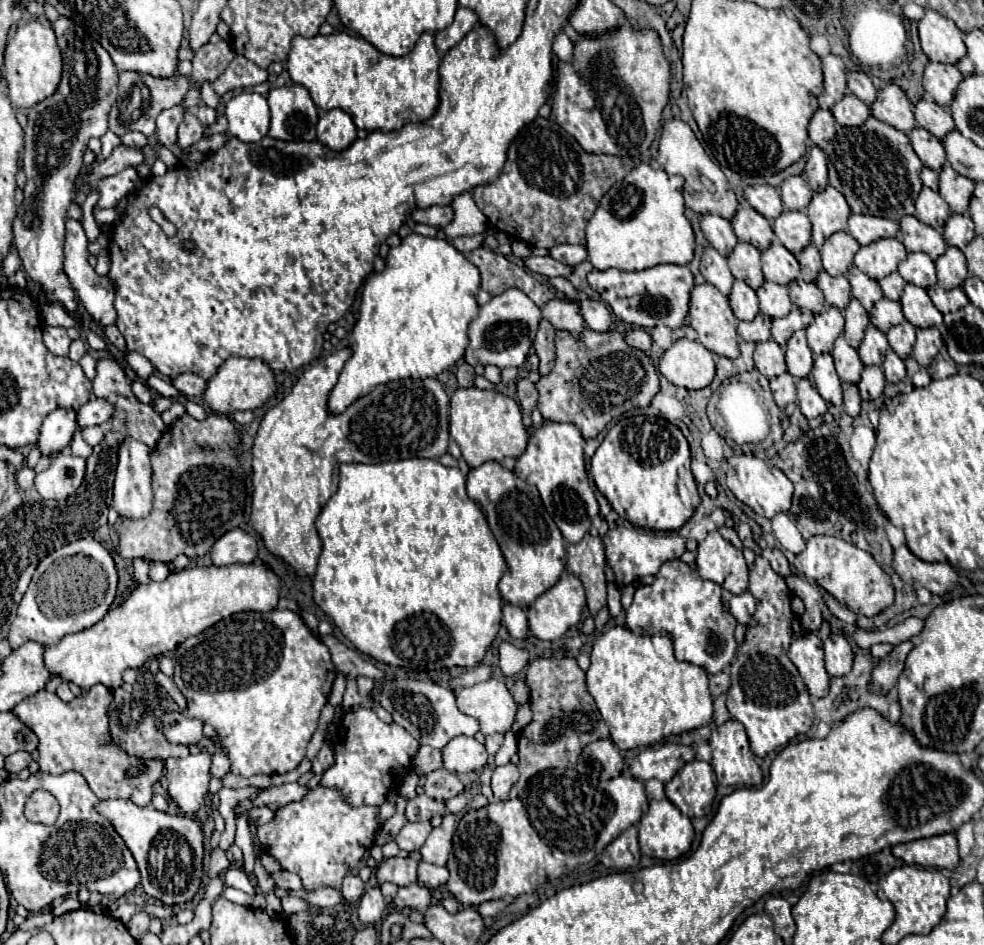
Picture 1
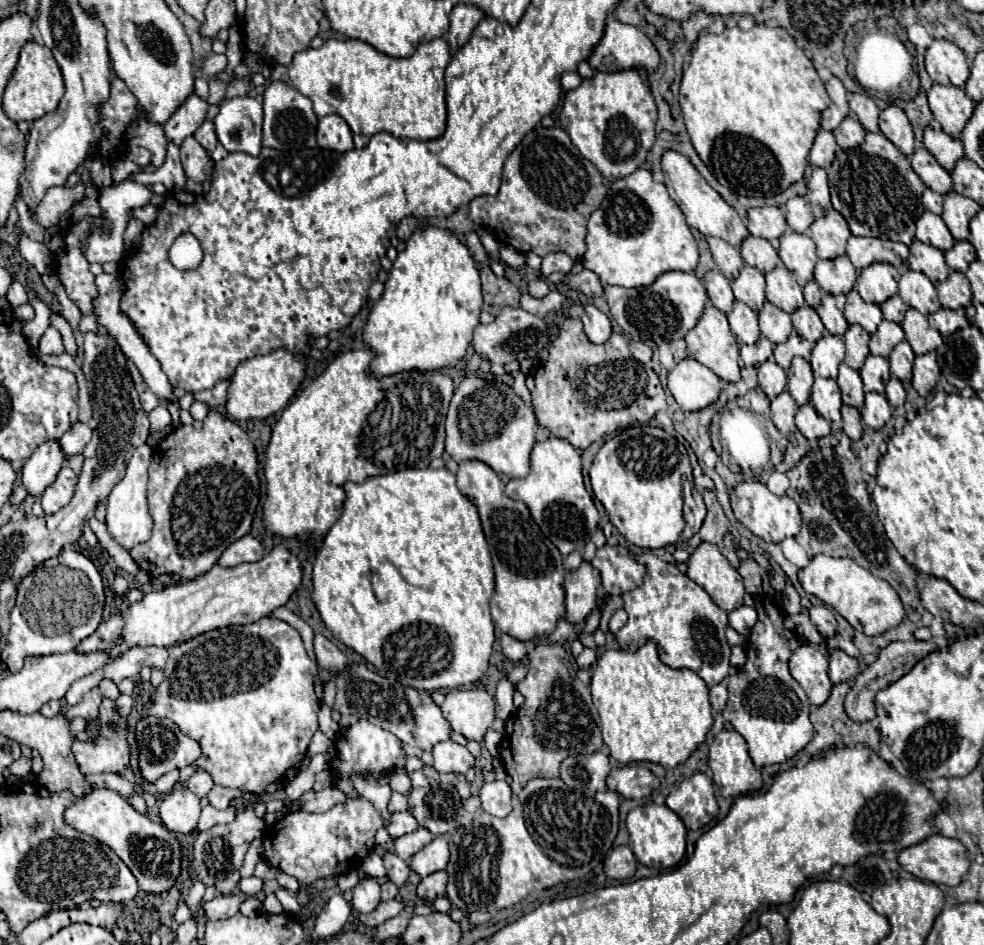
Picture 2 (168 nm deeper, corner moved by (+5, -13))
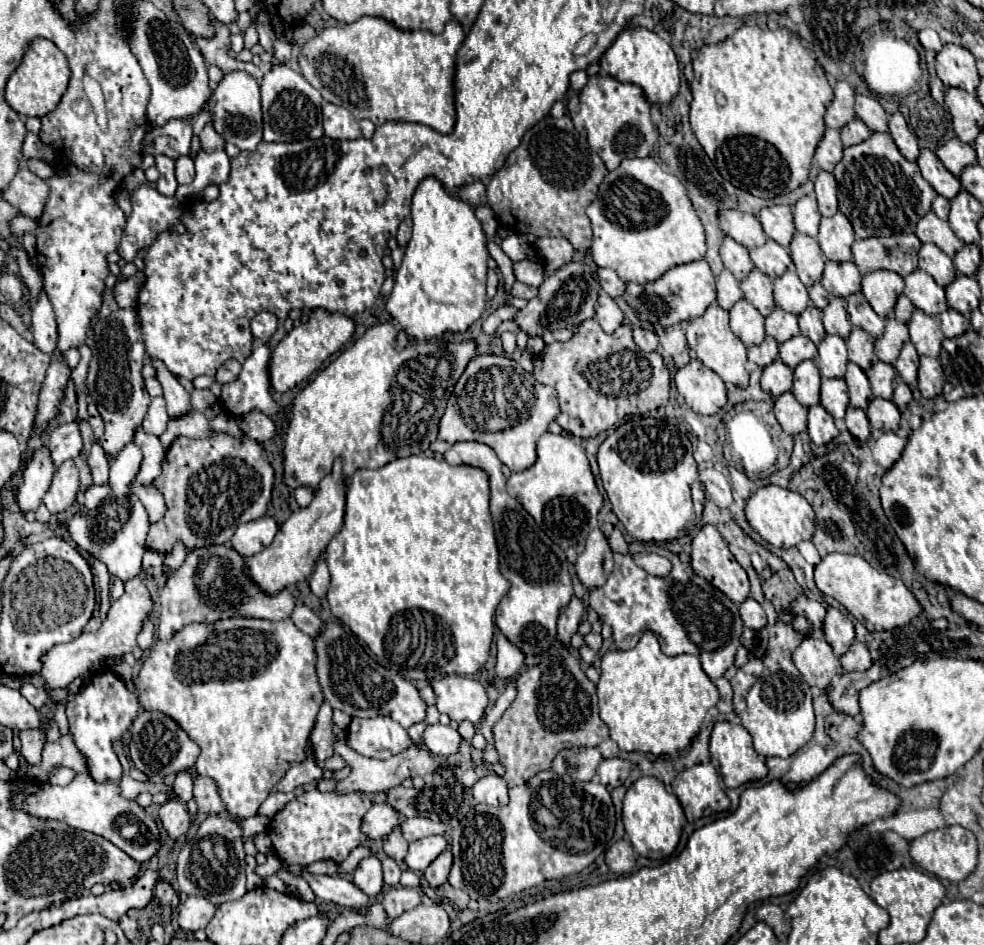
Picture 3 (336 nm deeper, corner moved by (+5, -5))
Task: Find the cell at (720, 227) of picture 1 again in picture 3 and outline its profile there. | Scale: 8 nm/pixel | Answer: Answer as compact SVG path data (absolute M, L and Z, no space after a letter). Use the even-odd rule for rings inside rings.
M726 236L720 246L720 258L724 262L724 268L730 270L738 280L744 280L754 268L752 260L748 258L748 248L734 242L730 236Z

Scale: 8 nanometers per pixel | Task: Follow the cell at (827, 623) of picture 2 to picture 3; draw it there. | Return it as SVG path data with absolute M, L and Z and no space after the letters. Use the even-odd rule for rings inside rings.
M830 606L824 616L824 634L826 634L826 642L834 648L834 652L842 656L854 640L854 626L846 614Z

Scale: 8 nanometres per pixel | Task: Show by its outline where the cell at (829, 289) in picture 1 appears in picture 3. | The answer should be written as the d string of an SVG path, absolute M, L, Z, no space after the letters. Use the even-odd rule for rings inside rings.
M834 296L830 298L828 306L822 310L822 322L824 322L824 328L828 334L838 334L842 338L848 338L850 330L852 330L852 324L848 322L848 314L846 314L846 306L844 306L844 298L840 296Z

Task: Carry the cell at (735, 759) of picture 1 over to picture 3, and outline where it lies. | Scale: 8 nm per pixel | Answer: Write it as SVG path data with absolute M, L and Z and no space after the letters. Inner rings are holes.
M714 724L710 736L710 756L718 760L718 772L726 788L738 788L766 776L766 764L754 752L752 736L740 724Z

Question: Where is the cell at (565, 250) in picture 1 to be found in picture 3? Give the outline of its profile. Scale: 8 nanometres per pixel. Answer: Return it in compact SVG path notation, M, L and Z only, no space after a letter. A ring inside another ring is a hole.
M538 238L536 248L542 252L546 264L546 274L556 272L564 264L568 264L574 256L574 248L566 238Z

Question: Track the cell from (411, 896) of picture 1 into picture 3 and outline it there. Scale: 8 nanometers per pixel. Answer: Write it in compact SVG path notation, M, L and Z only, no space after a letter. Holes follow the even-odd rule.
M304 872L302 876L320 900L334 902L342 908L350 908L350 910L358 910L358 912L366 910L372 904L370 898L364 892L360 892L348 878L342 878L342 876L314 876L314 874L308 874L308 872Z

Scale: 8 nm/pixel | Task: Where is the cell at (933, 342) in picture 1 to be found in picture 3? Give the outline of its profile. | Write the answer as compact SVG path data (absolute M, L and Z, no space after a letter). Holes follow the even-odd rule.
M920 356L920 368L918 368L918 390L924 398L934 398L942 392L944 386L944 372L936 358Z

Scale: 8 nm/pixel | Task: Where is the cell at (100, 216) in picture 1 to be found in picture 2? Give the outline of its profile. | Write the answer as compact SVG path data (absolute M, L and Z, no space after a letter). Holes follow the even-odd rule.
M149 203L145 207L132 210L130 215L135 215L135 218L140 219L144 225L151 225L156 220L158 209L153 204Z

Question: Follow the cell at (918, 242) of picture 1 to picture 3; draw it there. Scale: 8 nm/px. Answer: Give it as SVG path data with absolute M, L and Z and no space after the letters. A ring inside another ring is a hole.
M922 244L918 256L920 256L918 266L924 272L928 272L936 280L936 284L948 286L948 282L952 282L952 278L956 278L956 270L952 266L952 258L948 254L944 254L938 246Z

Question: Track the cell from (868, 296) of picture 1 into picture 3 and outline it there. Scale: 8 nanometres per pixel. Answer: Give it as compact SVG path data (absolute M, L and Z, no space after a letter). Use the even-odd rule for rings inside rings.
M854 292L846 298L848 302L848 320L854 324L854 326L860 326L862 330L866 330L868 334L872 336L880 336L884 332L884 322L886 318L876 314L872 310L872 306L868 306L868 300L864 298L862 292Z

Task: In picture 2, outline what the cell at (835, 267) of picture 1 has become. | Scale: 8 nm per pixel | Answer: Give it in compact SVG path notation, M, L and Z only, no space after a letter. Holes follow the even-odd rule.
M846 256L834 260L820 260L814 272L814 280L828 294L848 294L854 288L856 278L858 270Z

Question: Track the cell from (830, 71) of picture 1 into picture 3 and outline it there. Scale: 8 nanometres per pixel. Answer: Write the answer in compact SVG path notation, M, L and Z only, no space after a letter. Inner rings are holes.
M838 80L834 88L834 100L826 110L826 126L840 130L844 124L848 124L856 114L854 114L854 90L848 82Z

